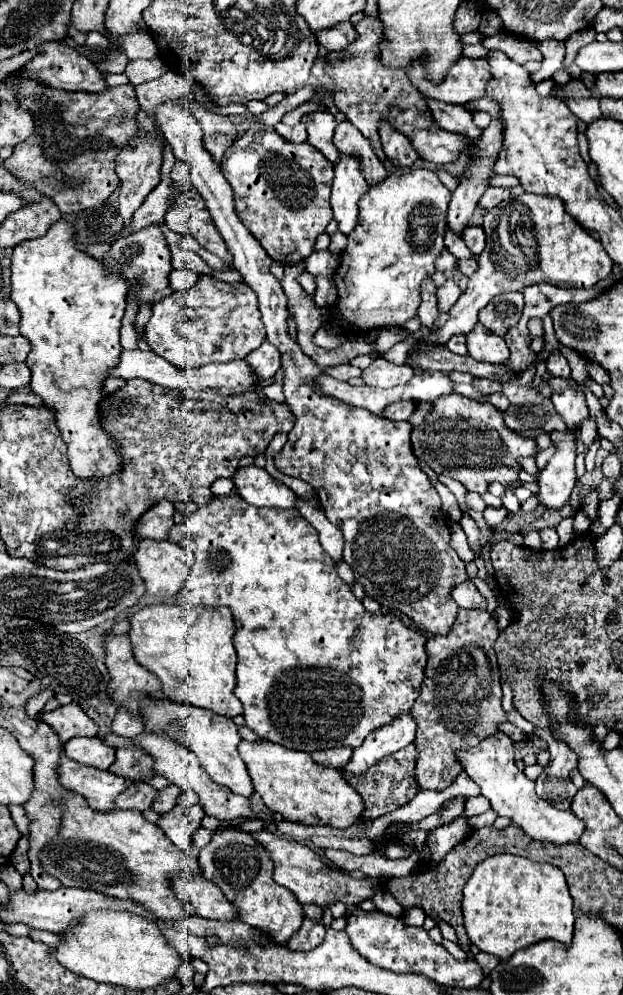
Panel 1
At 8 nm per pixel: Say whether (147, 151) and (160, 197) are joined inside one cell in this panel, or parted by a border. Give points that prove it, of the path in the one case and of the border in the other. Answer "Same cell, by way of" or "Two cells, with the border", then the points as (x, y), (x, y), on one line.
Two cells, with the border (127, 231), (132, 226), (135, 212), (144, 204), (146, 197), (160, 184), (161, 166), (163, 163), (161, 138)

